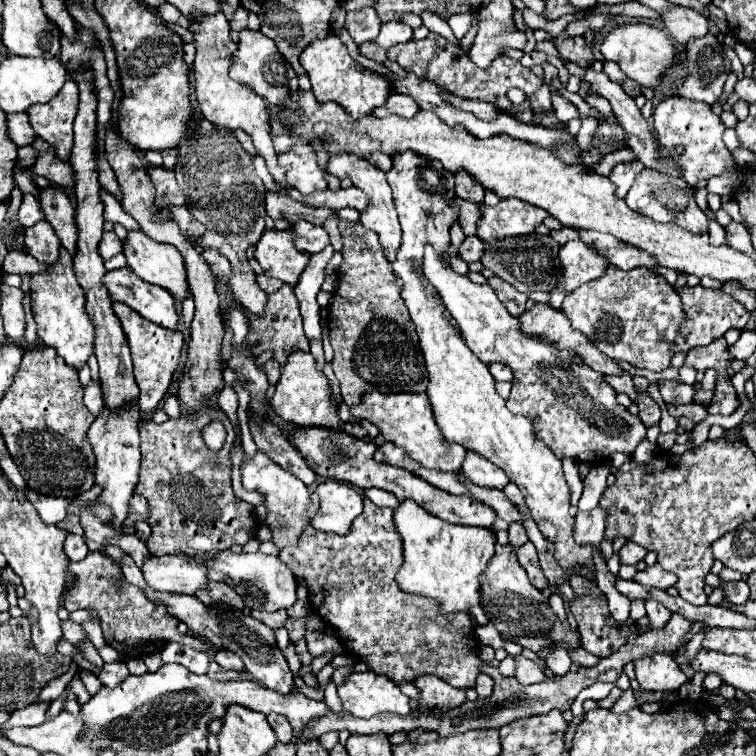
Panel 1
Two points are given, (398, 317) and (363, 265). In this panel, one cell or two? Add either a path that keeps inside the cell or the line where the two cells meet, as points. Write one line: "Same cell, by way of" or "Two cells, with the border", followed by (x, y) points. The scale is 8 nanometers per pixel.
Same cell, by way of (388, 309), (359, 285)

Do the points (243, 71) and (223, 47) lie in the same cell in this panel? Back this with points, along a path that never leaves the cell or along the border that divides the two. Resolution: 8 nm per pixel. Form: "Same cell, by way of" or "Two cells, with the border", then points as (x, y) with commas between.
Two cells, with the border (238, 43), (238, 48), (234, 55), (234, 64), (230, 69), (230, 77), (233, 80), (246, 84), (252, 91), (262, 96), (268, 104)

